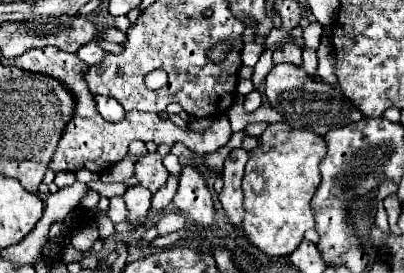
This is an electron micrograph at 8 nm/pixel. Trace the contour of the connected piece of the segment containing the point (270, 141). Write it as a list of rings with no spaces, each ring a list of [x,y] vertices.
[[[270,123],[260,135],[262,145],[250,151],[244,189],[244,221],[246,239],[270,257],[290,255],[304,239],[304,233],[314,227],[310,199],[320,185],[320,161],[326,155],[326,141],[302,129],[292,129],[288,123]]]

